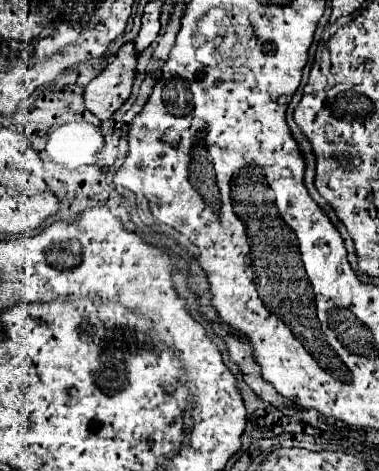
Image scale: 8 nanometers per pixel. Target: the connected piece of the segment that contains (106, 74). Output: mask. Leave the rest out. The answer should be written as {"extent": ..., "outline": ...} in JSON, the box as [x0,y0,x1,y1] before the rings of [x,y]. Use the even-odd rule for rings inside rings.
{"extent":[85,42,137,120],"outline":[[[135,42],[119,48],[115,60],[85,86],[85,104],[99,118],[107,120],[129,98],[137,76]]]}

